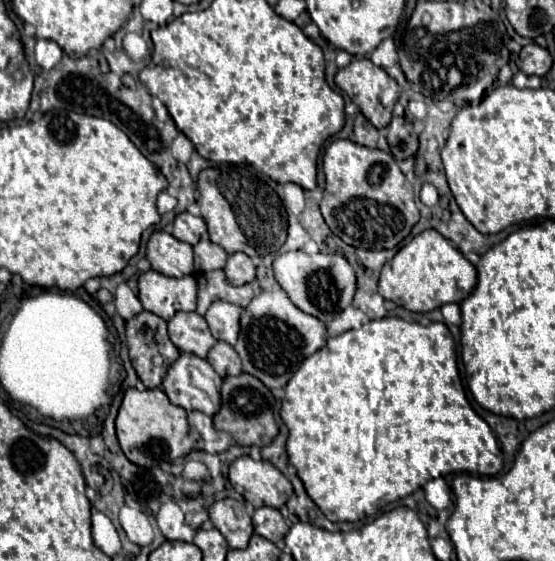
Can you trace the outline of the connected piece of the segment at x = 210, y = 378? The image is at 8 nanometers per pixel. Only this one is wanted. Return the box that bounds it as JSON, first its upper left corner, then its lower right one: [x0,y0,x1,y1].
[162,354,222,416]

